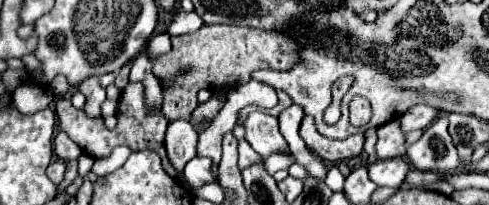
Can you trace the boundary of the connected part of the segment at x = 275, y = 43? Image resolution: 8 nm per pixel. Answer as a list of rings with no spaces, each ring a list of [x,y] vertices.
[[[212,24],[204,26],[192,34],[172,36],[172,50],[160,56],[154,62],[154,76],[174,76],[178,68],[190,68],[170,92],[164,92],[164,106],[162,114],[168,122],[176,118],[190,120],[192,110],[196,108],[196,94],[200,88],[220,88],[220,86],[238,86],[250,82],[250,74],[260,68],[268,70],[288,70],[292,64],[298,62],[298,46],[288,40],[284,34],[266,32],[258,28],[240,28],[240,26],[222,26]]]

